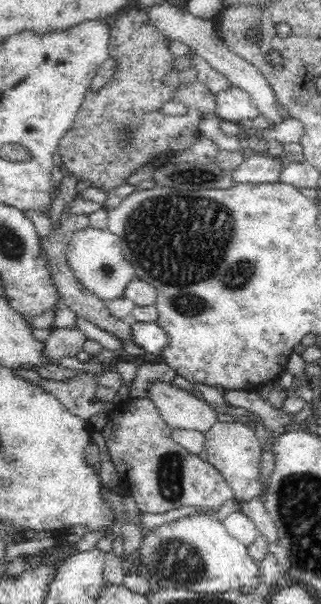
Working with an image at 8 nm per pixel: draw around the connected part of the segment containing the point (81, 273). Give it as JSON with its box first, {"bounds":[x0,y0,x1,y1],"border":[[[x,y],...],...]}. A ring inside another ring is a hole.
{"bounds":[66,229,136,302],"border":[[[107,229],[78,230],[68,244],[66,259],[80,284],[105,302],[125,296],[128,282],[136,278],[134,268],[123,256],[120,240]]]}

